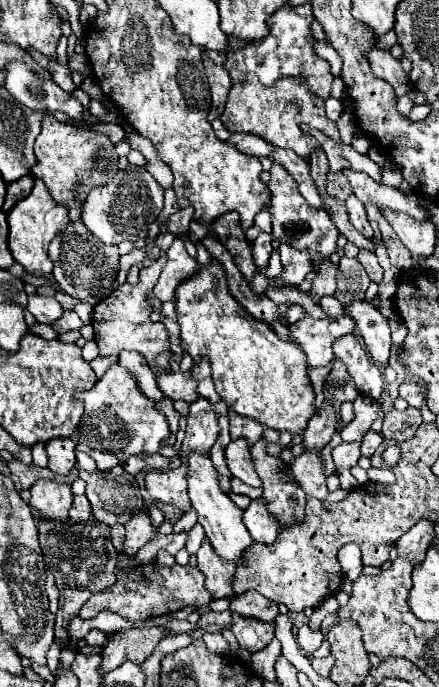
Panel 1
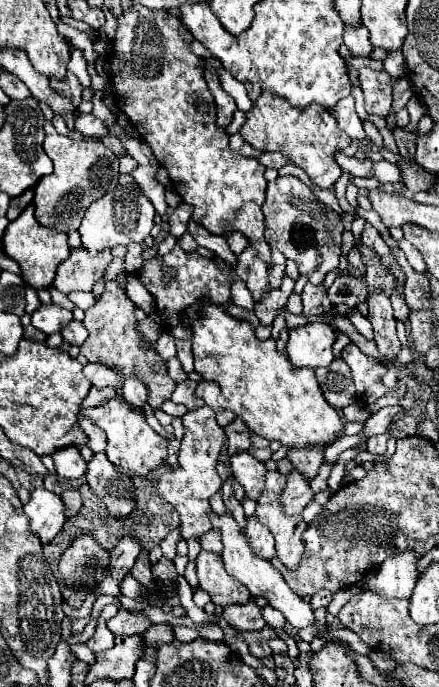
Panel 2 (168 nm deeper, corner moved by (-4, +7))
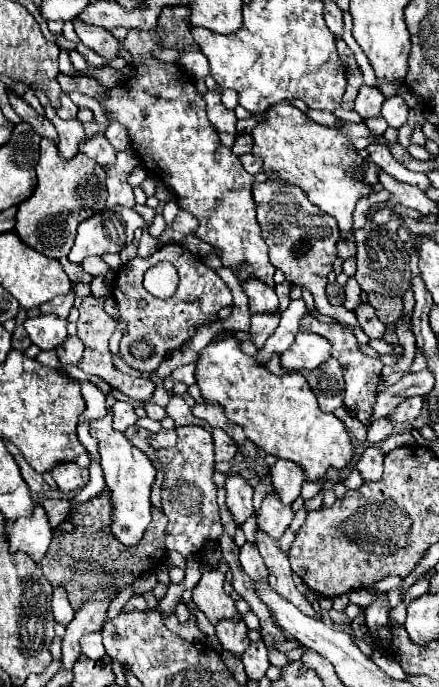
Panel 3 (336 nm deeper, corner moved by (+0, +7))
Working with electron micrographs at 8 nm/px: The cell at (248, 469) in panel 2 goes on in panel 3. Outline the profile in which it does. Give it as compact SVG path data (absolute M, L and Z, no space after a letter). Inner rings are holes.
M231 474L225 484L227 490L227 506L233 512L237 524L243 524L255 510L253 510L253 486L239 474Z

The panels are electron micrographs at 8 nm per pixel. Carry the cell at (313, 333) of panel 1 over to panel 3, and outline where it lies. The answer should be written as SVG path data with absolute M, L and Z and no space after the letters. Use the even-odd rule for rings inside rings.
M299 332L291 348L281 354L281 366L285 370L311 370L329 358L331 344L327 338L313 332Z

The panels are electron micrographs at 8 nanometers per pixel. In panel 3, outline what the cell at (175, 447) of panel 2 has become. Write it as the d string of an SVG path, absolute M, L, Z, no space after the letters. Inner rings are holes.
M163 430L159 434L153 434L149 438L149 444L155 448L155 450L161 450L161 448L173 448L177 442L177 434L175 430Z

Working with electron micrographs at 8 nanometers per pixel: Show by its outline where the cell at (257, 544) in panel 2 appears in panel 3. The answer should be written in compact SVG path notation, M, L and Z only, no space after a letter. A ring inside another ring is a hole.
M245 542L241 548L241 566L243 570L249 574L251 580L259 580L259 578L267 578L267 566L263 562L263 556L259 554L259 548L255 544Z

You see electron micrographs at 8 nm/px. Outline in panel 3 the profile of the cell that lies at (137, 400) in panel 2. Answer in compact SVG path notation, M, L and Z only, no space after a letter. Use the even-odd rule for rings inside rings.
M117 400L113 404L113 426L117 430L127 430L131 424L137 422L137 414L131 402L121 402Z

